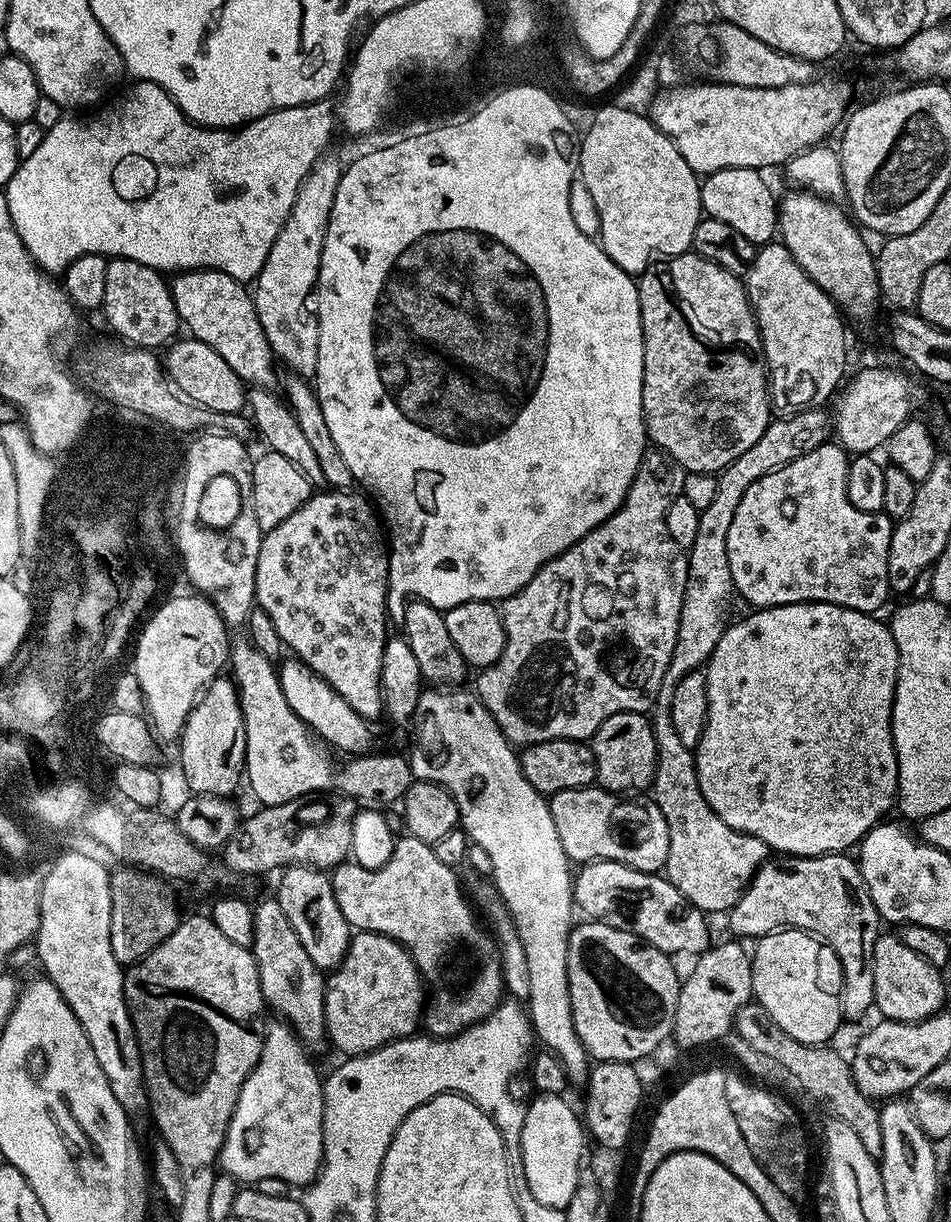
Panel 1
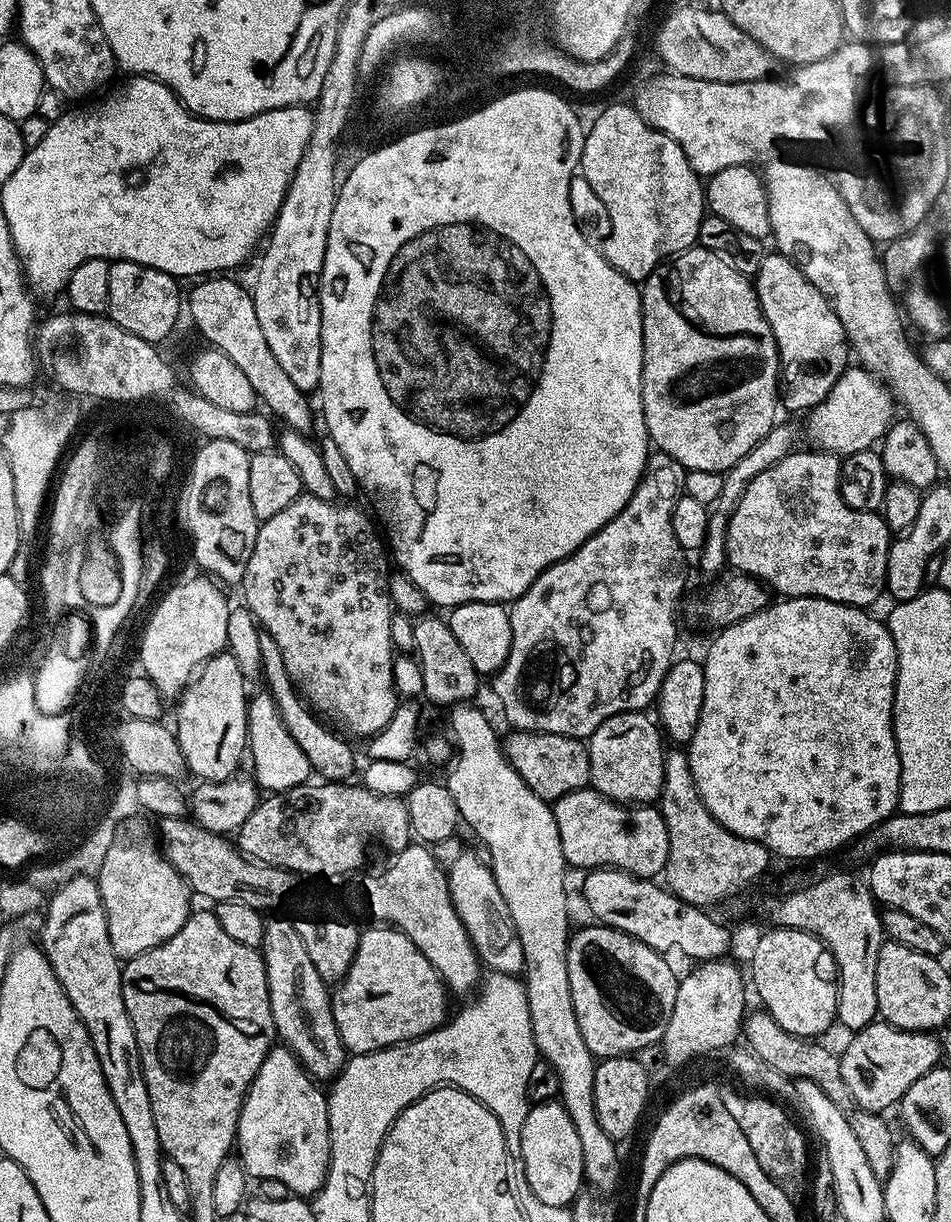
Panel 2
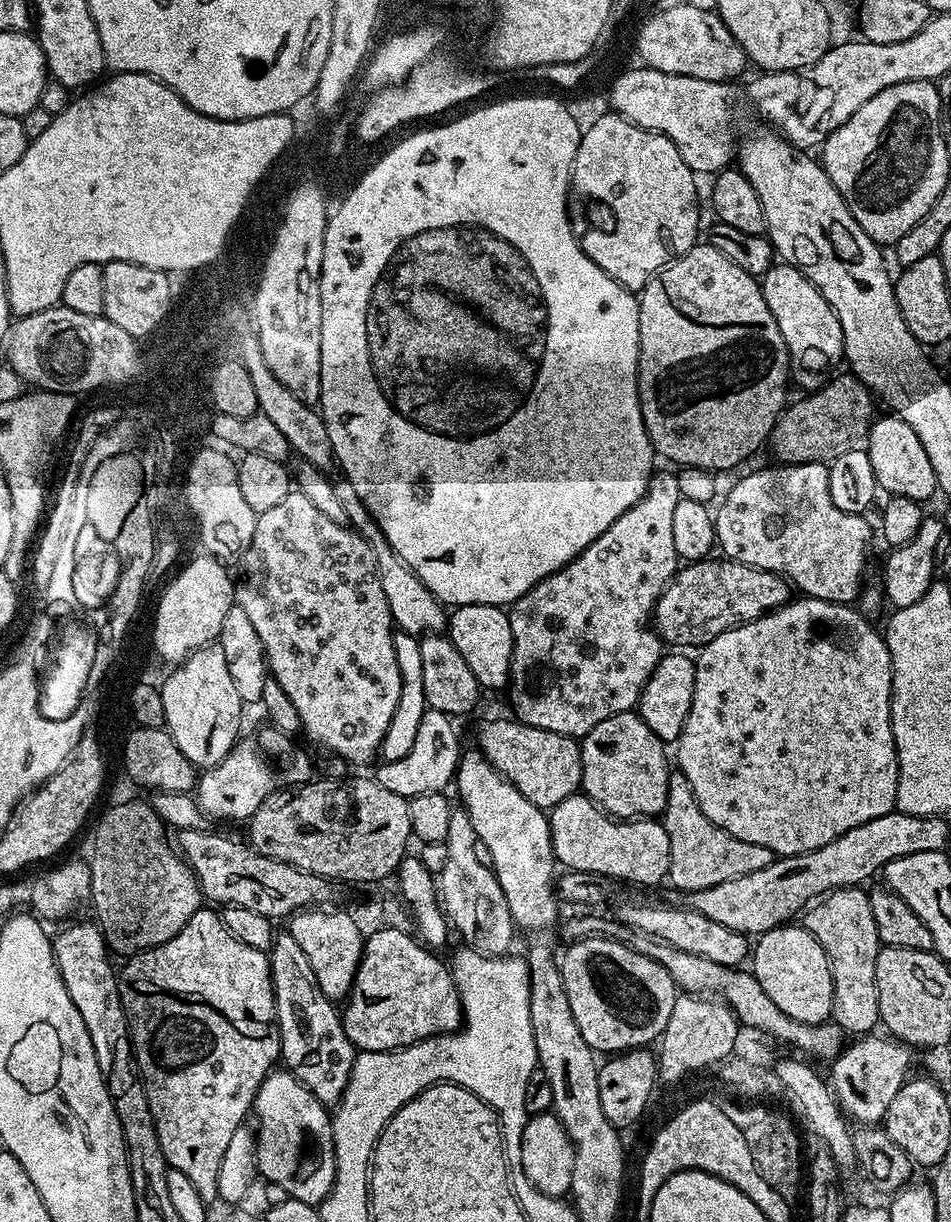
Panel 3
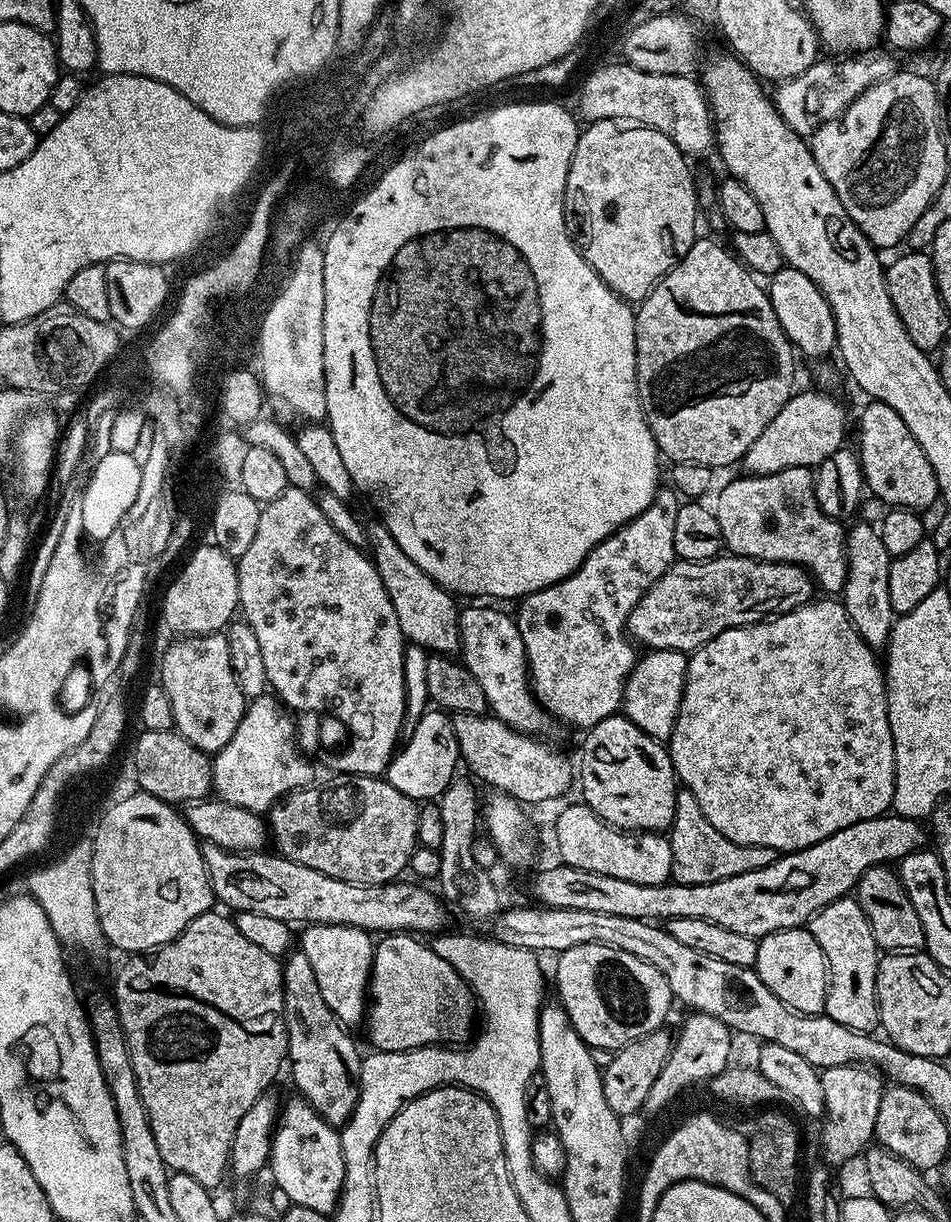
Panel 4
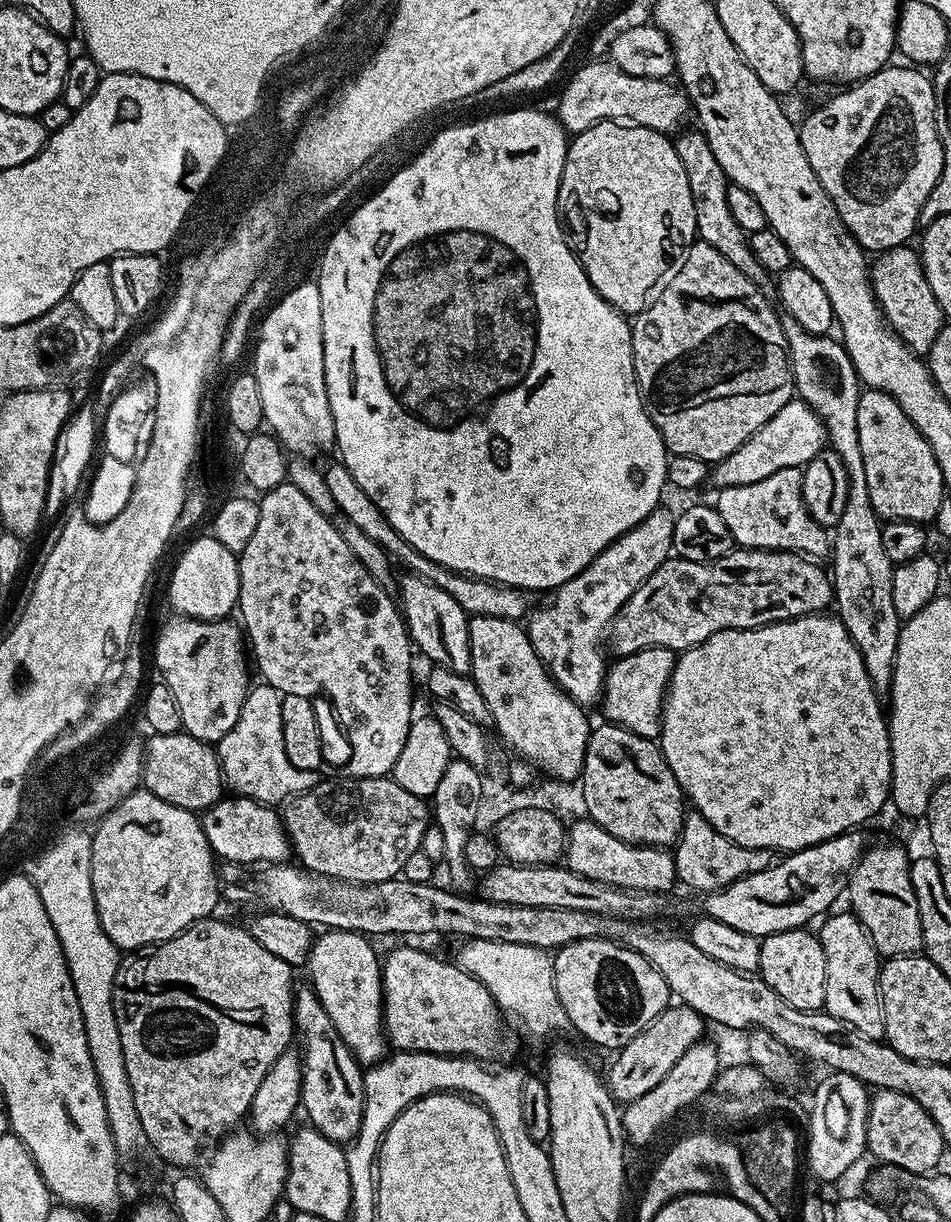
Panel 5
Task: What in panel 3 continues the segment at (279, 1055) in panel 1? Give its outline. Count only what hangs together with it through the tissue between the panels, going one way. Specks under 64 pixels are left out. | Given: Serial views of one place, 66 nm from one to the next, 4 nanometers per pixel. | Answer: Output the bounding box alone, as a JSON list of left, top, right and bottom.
[254,1070,336,1206]

